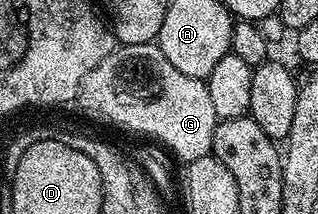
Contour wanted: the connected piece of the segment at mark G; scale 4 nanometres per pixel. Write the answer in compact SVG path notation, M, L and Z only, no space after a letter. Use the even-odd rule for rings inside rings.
M158 42L116 46L115 51L109 53L109 57L105 57L105 61L101 61L101 65L89 73L89 77L85 77L77 103L89 114L107 123L116 123L135 135L148 135L148 140L162 145L176 160L183 159L184 164L212 154L217 120L207 84L202 79L185 77L181 69L173 69L173 65L169 65L169 57L161 53ZM138 59L143 63L151 63L152 73L159 78L159 92L152 99L147 95L130 95L119 88L123 83L122 71L126 69L127 63L135 63Z

